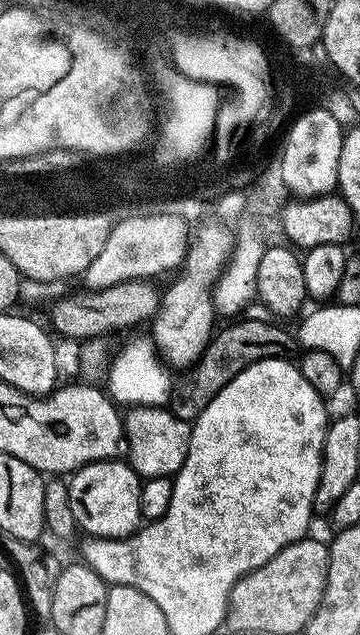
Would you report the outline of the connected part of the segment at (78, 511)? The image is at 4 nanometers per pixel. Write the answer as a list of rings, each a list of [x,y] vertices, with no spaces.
[[[121,459],[92,461],[68,478],[71,512],[75,514],[78,530],[94,537],[130,537],[143,524],[139,495],[142,478],[133,466]]]

